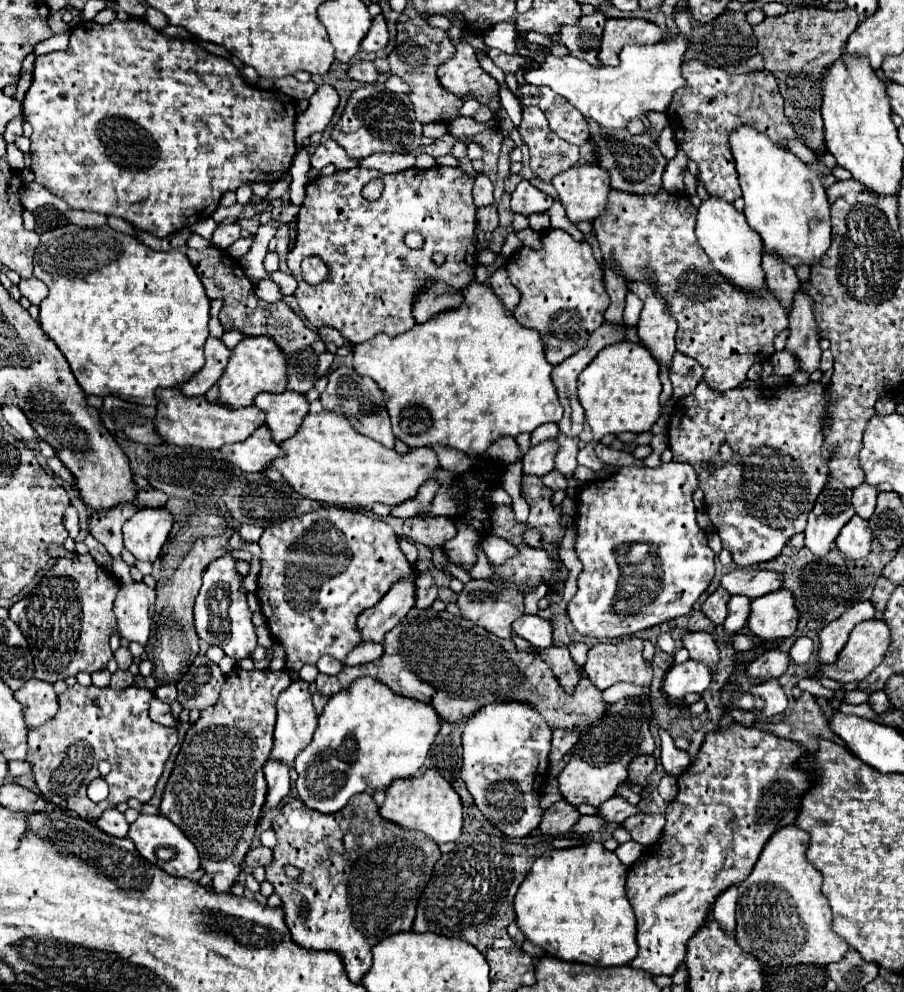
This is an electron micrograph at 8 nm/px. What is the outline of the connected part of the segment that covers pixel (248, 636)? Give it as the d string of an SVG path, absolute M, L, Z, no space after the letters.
M225 556L213 562L203 574L203 586L195 600L195 630L207 644L219 644L219 648L233 660L249 658L257 646L255 626L251 624L251 610L247 606L247 592L241 588L241 576L235 572L235 560Z

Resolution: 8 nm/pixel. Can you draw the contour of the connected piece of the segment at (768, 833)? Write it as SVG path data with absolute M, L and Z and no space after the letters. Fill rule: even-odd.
M731 724L727 730L707 732L695 762L677 778L677 796L665 810L665 830L657 846L645 848L643 856L629 866L627 898L637 918L639 954L629 964L653 976L673 976L685 958L689 938L703 926L717 896L731 886L739 886L753 870L767 840L797 820L801 798L815 782L815 774L797 766L805 756L805 746L763 732Z

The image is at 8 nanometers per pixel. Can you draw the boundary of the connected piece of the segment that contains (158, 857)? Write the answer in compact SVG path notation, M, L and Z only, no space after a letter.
M141 814L129 830L129 838L135 842L139 854L149 860L151 864L159 866L161 870L165 870L171 876L187 876L189 872L195 872L201 868L201 858L197 848L193 846L193 842L165 816L147 816Z

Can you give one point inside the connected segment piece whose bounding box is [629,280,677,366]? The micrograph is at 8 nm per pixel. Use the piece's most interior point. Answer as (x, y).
(657, 327)

